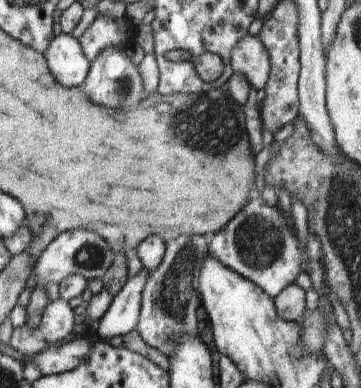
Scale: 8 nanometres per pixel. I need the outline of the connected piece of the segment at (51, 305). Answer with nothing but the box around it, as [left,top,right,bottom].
[39,296,78,345]

